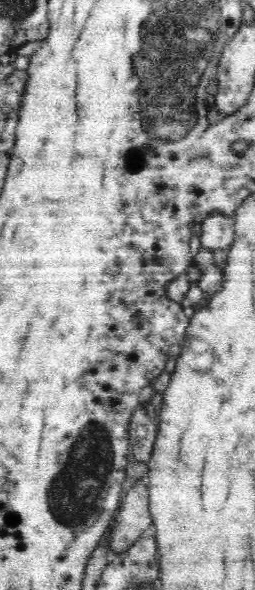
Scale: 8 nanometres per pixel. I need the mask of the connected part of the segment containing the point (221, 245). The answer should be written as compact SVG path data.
M210 213L198 231L201 247L211 252L230 248L234 241L234 222L230 217L223 217L222 213Z

